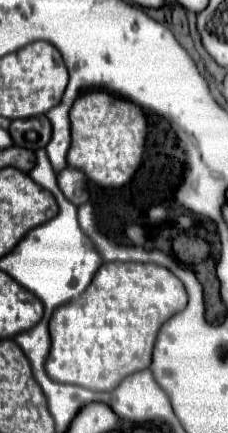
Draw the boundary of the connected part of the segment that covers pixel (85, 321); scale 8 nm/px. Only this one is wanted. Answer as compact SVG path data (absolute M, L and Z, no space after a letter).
M103 263L91 285L73 301L57 307L51 317L51 353L45 363L49 377L57 383L71 383L91 391L115 389L127 375L151 365L151 353L161 325L183 311L187 301L185 285L167 267L155 263Z

